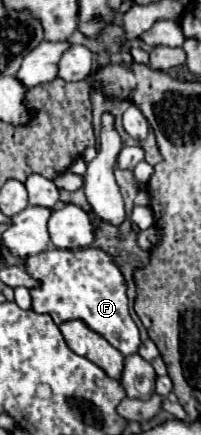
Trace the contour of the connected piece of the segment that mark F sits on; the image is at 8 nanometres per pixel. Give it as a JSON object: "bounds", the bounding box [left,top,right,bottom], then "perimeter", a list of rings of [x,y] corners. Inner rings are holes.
{"bounds":[22,245,140,357],"perimeter":[[[50,245],[40,255],[28,257],[22,269],[40,283],[38,287],[30,289],[32,311],[50,315],[56,325],[80,319],[92,331],[102,335],[124,357],[138,351],[140,331],[130,315],[128,295],[126,295],[128,283],[120,265],[116,263],[116,257],[102,251],[100,247],[70,251]]]}

